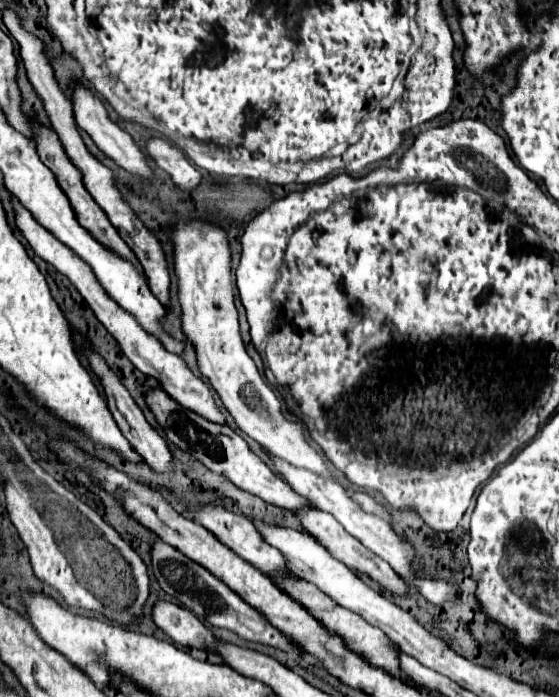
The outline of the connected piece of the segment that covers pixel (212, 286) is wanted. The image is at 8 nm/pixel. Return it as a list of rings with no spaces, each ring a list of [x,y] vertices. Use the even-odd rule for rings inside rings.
[[[202,221],[178,223],[174,241],[174,265],[178,275],[178,299],[182,305],[182,329],[192,339],[198,367],[212,389],[220,395],[224,407],[236,419],[236,425],[256,439],[270,455],[308,469],[322,479],[334,479],[322,453],[318,453],[306,439],[306,429],[300,421],[292,421],[282,413],[280,399],[272,387],[262,379],[258,367],[244,349],[234,307],[234,289],[230,279],[230,249],[226,233]]]

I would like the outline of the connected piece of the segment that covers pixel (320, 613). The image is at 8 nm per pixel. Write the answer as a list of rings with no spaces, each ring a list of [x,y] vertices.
[[[312,583],[308,587],[300,587],[300,591],[288,591],[288,587],[282,587],[282,591],[286,591],[288,595],[292,595],[298,603],[304,603],[304,607],[310,607],[308,611],[312,611],[316,615],[316,619],[320,619],[326,627],[330,627],[330,631],[336,631],[336,635],[344,637],[346,643],[350,643],[352,651],[362,653],[372,665],[382,667],[384,671],[390,671],[392,675],[400,677],[400,671],[396,671],[396,651],[392,651],[392,647],[388,647],[388,637],[378,629],[368,625],[360,615],[340,607],[338,603],[334,603],[328,595],[324,595],[320,589],[316,589]]]

